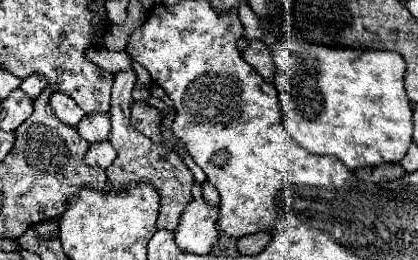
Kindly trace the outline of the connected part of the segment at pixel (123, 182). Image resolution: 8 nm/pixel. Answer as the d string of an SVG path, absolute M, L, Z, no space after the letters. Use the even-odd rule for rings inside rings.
M133 70L127 72L117 72L115 82L113 82L113 94L111 94L111 136L109 142L117 150L115 164L105 170L107 180L111 188L123 190L135 182L147 182L151 184L159 196L161 196L161 208L159 208L159 218L157 218L157 228L171 230L175 232L179 226L179 218L183 216L183 210L191 202L191 188L193 188L193 174L185 166L185 162L179 158L179 154L171 148L165 148L163 144L153 144L145 136L139 136L129 124L131 118L131 102L133 102L133 86L135 86L135 74Z

